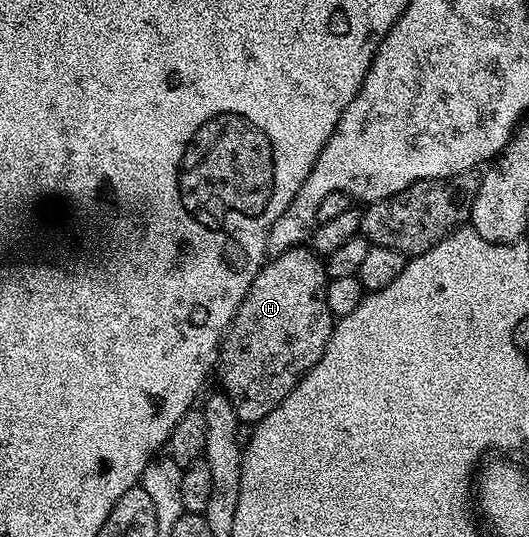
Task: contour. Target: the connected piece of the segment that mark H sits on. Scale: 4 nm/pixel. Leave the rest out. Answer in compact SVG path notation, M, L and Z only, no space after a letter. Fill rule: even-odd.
M298 246L277 260L267 261L261 272L252 280L252 288L244 296L236 316L231 320L222 346L218 349L216 378L222 381L221 389L232 400L239 423L256 424L279 406L300 384L305 374L324 356L324 348L334 330L335 317L330 313L326 299L326 268L323 259L313 249Z

